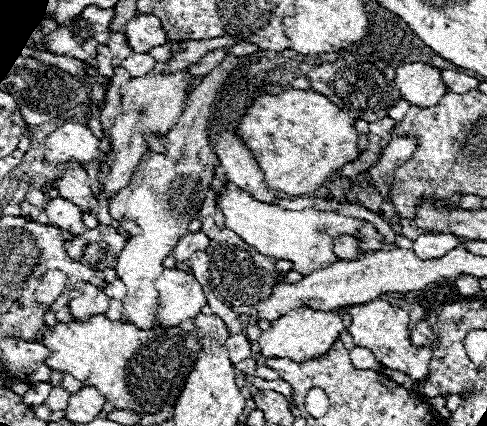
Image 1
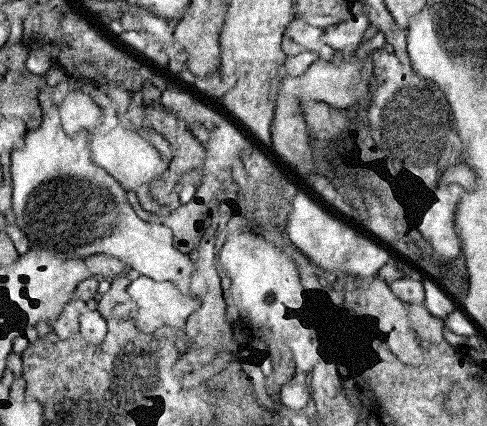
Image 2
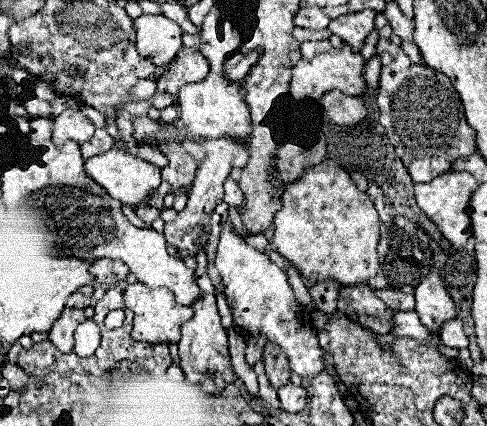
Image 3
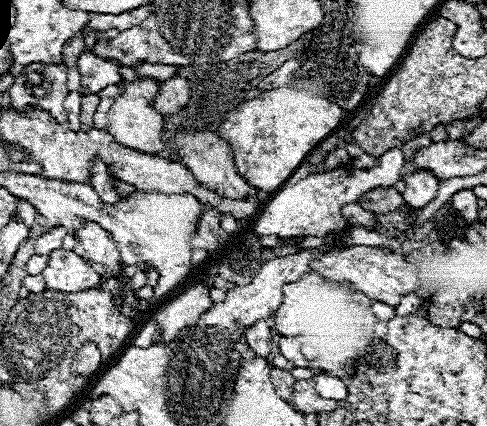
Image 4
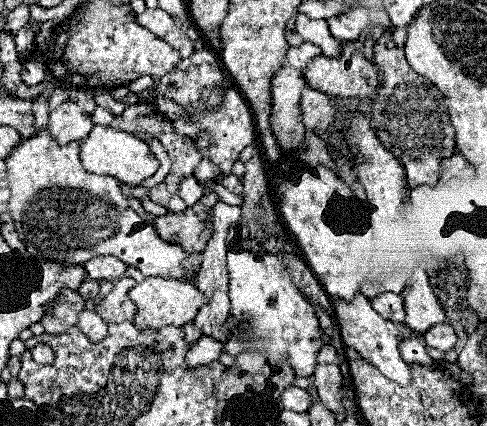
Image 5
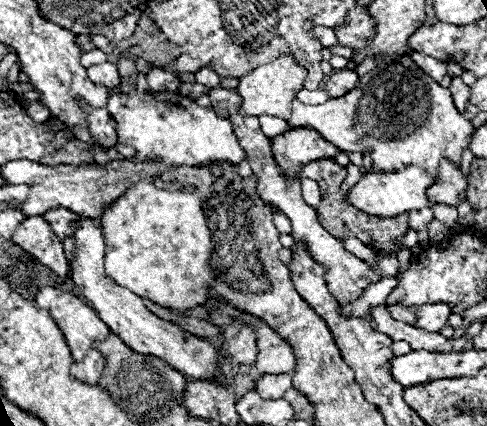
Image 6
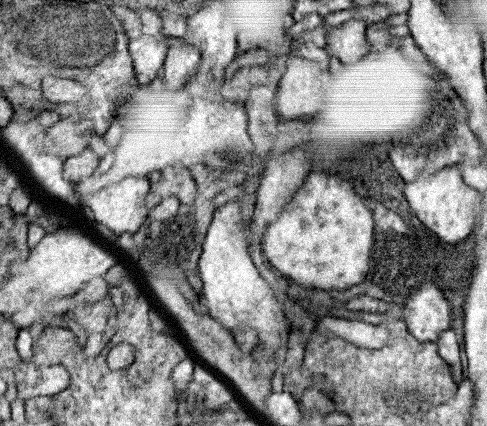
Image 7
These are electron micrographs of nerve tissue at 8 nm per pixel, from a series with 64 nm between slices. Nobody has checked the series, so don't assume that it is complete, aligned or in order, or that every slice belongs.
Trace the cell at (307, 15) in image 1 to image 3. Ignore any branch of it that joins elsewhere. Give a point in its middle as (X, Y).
(446, 200)

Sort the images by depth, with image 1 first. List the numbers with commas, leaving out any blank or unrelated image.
1, 7, 4, 3, 2, 5, 6

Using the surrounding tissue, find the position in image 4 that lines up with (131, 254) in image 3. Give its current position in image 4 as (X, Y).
(245, 318)

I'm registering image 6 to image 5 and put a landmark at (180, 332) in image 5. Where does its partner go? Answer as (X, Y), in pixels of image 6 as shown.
(238, 69)

